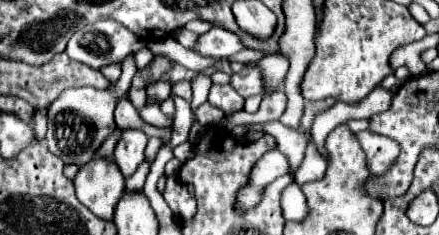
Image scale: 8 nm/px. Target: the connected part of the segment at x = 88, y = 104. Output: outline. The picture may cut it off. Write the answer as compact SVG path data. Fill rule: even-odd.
M133 54L128 55L121 63L122 74L119 80L109 89L99 90L95 87L79 87L63 91L47 111L49 129L47 129L47 145L51 153L61 157L65 163L85 165L95 157L95 151L105 141L105 137L115 129L113 111L121 97L127 94L132 79L137 71Z

